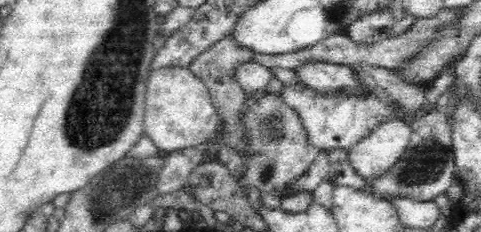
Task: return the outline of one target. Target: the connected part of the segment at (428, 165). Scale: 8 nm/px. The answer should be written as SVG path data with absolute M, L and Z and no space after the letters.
M442 95L424 116L409 125L411 132L407 150L397 160L395 168L385 178L373 182L373 185L377 183L377 187L385 189L387 193L409 193L418 200L429 200L436 194L446 192L455 178L455 172L458 172L445 117L446 108L447 100Z

